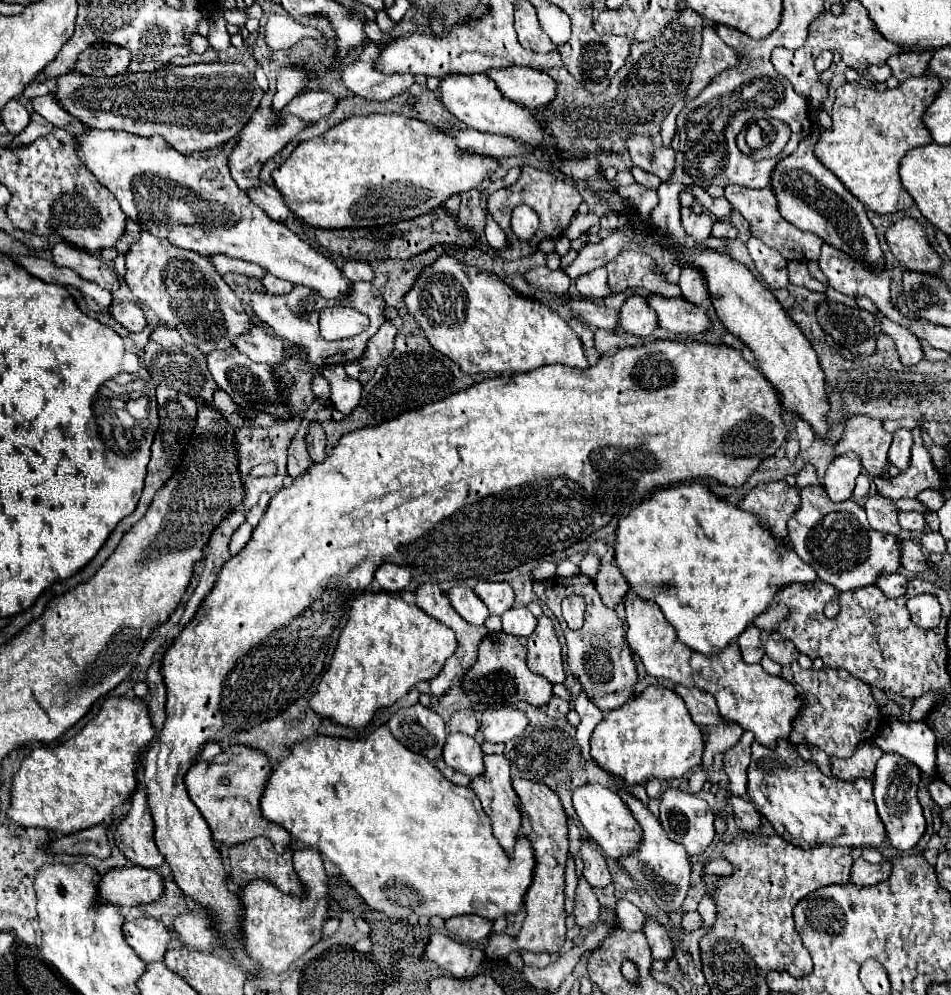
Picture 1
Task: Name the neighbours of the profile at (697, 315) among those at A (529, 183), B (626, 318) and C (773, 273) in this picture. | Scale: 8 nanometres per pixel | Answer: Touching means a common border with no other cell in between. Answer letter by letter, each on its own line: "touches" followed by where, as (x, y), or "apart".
A: apart
B: touches (652, 310)
C: apart

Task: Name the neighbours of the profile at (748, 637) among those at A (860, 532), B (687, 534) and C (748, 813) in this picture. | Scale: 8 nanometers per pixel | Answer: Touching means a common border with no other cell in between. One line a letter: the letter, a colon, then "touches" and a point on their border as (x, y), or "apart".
A: apart
B: touches (742, 631)
C: apart

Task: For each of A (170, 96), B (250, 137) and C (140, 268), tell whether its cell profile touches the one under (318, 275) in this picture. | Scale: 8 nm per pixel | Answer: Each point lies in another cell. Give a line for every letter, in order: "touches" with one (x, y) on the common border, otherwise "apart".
A: touches (143, 136)
B: touches (232, 177)
C: touches (174, 245)

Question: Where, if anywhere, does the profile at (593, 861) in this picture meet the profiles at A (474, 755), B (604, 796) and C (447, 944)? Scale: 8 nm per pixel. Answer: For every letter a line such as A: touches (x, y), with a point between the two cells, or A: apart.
A: apart
B: touches (597, 845)
C: apart

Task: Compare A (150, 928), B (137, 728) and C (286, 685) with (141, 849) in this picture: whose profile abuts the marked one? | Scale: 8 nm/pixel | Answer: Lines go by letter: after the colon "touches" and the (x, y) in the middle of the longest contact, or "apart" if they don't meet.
A: apart
B: touches (136, 788)
C: touches (152, 820)

